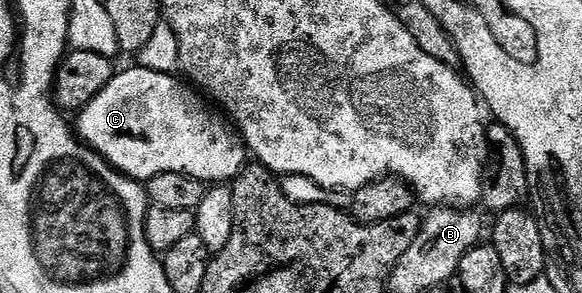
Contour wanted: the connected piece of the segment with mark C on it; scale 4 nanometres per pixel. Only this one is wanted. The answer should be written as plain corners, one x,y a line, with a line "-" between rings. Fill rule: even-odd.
133,64
122,74
121,71
114,73
111,84
107,84
107,88
80,111
78,118
81,119
75,122
75,126
81,141
128,178
148,180
163,172
179,172
206,184
232,183
247,165
247,147
240,133
220,113
212,114
210,103
192,85
178,78
148,70
139,64

